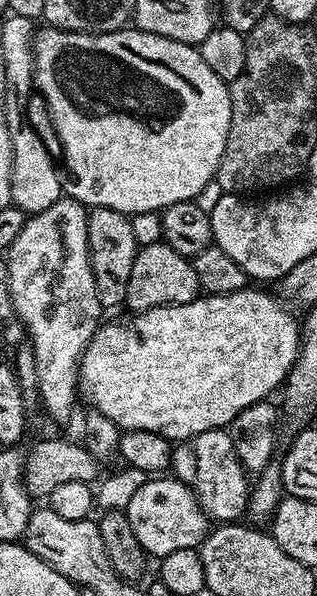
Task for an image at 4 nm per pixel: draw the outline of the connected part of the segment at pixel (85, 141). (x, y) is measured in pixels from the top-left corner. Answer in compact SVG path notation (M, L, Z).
M45 26L45 27L42 27L42 29L43 29L43 30L42 30L42 32L41 32L41 29L40 29L40 31L38 31L38 32L37 32L37 33L36 33L36 35L34 35L34 38L33 38L33 82L34 82L34 85L35 85L35 88L36 88L36 91L37 91L37 92L38 92L38 93L39 93L39 96L40 96L40 92L41 92L41 96L42 96L42 98L43 98L43 99L45 99L45 104L46 104L46 106L47 106L47 107L49 107L49 116L50 116L50 118L51 118L51 119L53 119L53 128L54 128L54 130L55 130L55 131L57 131L57 136L58 136L58 138L59 138L59 139L61 139L61 148L62 148L62 150L63 150L63 151L65 151L65 168L66 168L66 169L65 169L65 168L64 168L64 171L65 171L65 172L66 172L66 173L67 173L67 176L68 176L68 172L67 172L67 171L69 171L69 176L70 176L70 178L71 178L71 179L73 179L73 185L71 185L71 186L70 186L70 188L69 188L69 185L68 185L68 188L67 188L67 192L68 192L68 195L69 195L69 196L70 196L70 197L72 197L72 199L74 199L74 200L78 200L78 201L79 201L79 203L81 203L81 204L84 204L84 205L86 205L86 206L88 206L88 207L89 207L89 208L90 208L90 209L95 209L95 208L106 208L106 209L107 209L107 210L115 210L115 211L116 211L116 212L122 212L122 214L123 214L123 215L124 215L124 216L128 216L128 217L130 217L130 218L132 218L132 216L134 216L134 215L135 215L135 214L143 214L143 213L144 213L144 212L161 212L161 211L162 211L162 210L164 210L164 209L167 209L167 208L169 208L169 207L171 207L171 206L172 206L172 204L173 204L173 203L179 203L179 202L187 202L187 201L189 201L189 200L190 200L190 201L196 201L196 200L197 200L197 199L198 199L198 197L200 197L200 196L199 196L199 194L200 194L200 192L201 192L201 191L203 191L203 190L204 190L204 188L205 188L205 187L207 187L207 186L208 186L208 184L210 184L210 185L212 185L212 184L213 184L213 183L214 183L214 180L215 180L215 177L216 177L216 175L217 175L217 167L218 167L218 166L219 166L219 162L220 162L220 161L221 161L221 159L222 159L222 158L223 158L223 150L224 150L224 149L225 149L225 147L226 147L226 146L227 146L227 134L228 134L228 133L229 133L229 127L230 127L230 126L231 126L231 118L232 118L232 117L233 117L233 111L232 111L232 110L231 110L231 98L230 98L230 97L229 97L229 89L230 89L230 85L229 85L229 84L228 84L228 83L225 83L225 82L224 82L224 80L221 80L221 78L220 78L220 76L218 76L218 74L215 74L215 71L214 71L214 70L211 70L211 67L210 67L210 66L207 66L207 62L205 62L205 61L204 61L204 60L203 60L203 58L202 58L202 57L201 57L201 54L200 54L200 51L198 51L198 49L197 49L197 48L196 48L196 47L194 47L194 45L191 45L191 44L184 44L184 43L183 43L183 42L175 42L175 41L174 41L174 40L172 40L172 39L171 39L171 38L159 38L159 34L147 34L147 33L146 33L146 32L140 32L140 30L139 30L139 29L137 29L137 28L136 28L136 26L126 26L126 27L124 27L124 28L120 28L120 29L119 29L119 31L118 31L118 32L68 32L68 31L67 31L67 30L63 30L63 29L62 29L62 28L51 28L51 27L48 27L48 26Z

